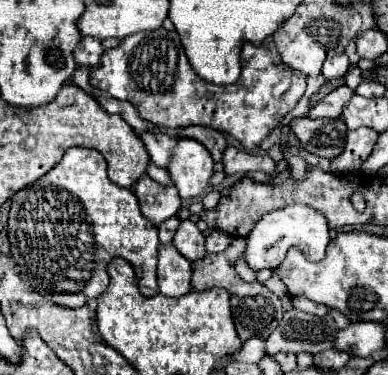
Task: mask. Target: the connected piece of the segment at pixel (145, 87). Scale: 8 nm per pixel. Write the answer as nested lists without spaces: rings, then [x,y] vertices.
[[[160,27],[148,33],[134,33],[116,49],[104,51],[98,67],[90,69],[90,85],[110,93],[114,99],[128,99],[142,119],[166,129],[206,125],[230,133],[246,151],[256,151],[262,139],[302,99],[306,77],[282,63],[270,39],[262,45],[246,43],[240,61],[242,75],[234,85],[212,85],[192,69],[178,33]]]

